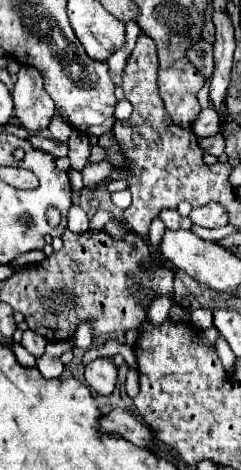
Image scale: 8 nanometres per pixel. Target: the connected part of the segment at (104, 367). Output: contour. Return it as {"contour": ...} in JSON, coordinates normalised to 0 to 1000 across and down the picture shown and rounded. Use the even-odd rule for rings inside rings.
{"contour":[[[394,764],[353,777],[353,811],[394,836],[452,840],[485,815],[485,781],[461,764]]]}

